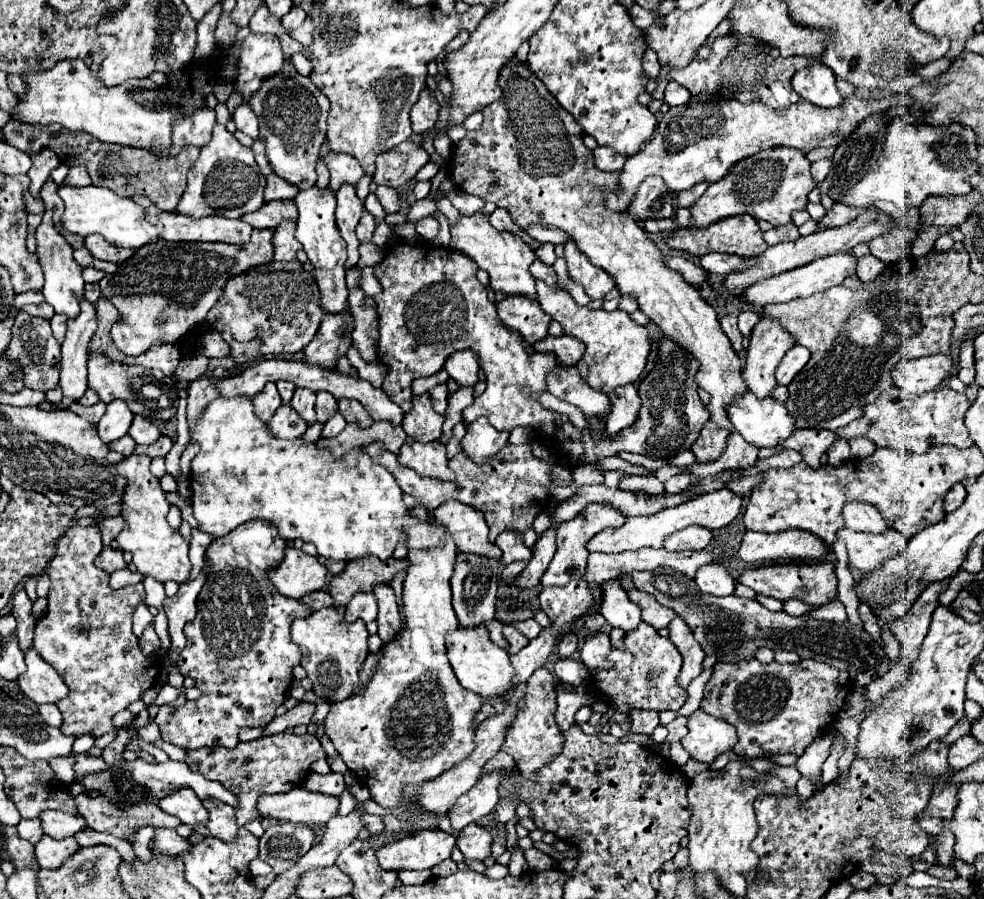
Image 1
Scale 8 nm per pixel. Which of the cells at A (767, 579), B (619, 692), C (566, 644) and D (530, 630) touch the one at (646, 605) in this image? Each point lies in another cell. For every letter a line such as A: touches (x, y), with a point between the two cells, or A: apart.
A: apart
B: touches (649, 625)
C: apart
D: apart

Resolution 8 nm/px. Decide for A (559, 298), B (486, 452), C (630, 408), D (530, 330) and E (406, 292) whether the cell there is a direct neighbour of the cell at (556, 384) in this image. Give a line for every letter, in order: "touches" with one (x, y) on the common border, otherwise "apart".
A: touches (588, 383)
B: apart
C: touches (610, 408)
D: apart
E: touches (548, 376)

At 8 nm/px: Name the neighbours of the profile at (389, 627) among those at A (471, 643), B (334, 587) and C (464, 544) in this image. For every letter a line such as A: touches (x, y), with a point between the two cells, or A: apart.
A: apart
B: touches (378, 584)
C: apart

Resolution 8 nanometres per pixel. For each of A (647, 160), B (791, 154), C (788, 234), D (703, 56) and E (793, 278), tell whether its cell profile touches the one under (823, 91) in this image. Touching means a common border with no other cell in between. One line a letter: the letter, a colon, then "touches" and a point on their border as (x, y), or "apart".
A: touches (820, 106)
B: apart
C: apart
D: touches (803, 67)
E: apart

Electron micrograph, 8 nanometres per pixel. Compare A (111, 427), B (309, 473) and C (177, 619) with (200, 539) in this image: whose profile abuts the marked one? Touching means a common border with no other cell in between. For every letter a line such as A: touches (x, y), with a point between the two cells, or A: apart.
A: apart
B: touches (205, 532)
C: touches (197, 575)

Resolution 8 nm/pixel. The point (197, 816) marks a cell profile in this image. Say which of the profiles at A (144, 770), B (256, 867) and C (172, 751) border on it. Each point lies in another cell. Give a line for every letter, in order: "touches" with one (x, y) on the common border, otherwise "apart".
A: touches (182, 788)
B: apart
C: apart

